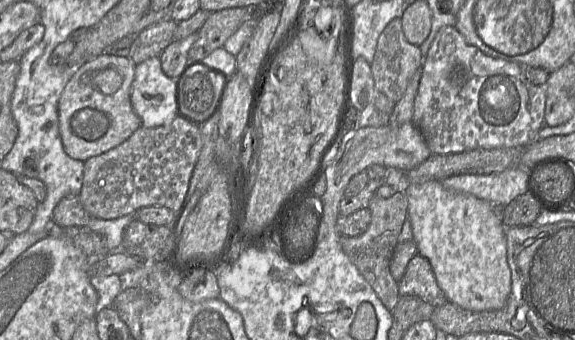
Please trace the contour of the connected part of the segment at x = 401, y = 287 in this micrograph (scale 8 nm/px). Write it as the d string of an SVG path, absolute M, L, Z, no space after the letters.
M418 254L409 261L403 278L398 282L398 290L400 297L418 296L433 307L447 302L430 262Z

